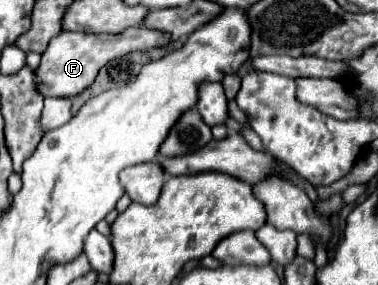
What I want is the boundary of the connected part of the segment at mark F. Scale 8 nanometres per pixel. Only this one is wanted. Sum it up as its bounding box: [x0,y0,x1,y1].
[35,28,171,98]

